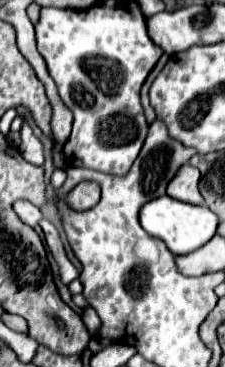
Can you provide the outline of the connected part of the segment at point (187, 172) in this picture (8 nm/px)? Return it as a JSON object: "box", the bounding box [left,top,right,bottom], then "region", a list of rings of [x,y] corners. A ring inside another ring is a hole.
{"box":[167,164,203,204],"region":[[[185,164],[185,166],[181,166],[181,170],[177,170],[173,180],[169,182],[167,194],[173,196],[175,200],[181,200],[181,202],[203,204],[197,184],[199,184],[199,170],[193,168],[191,164]]]}

